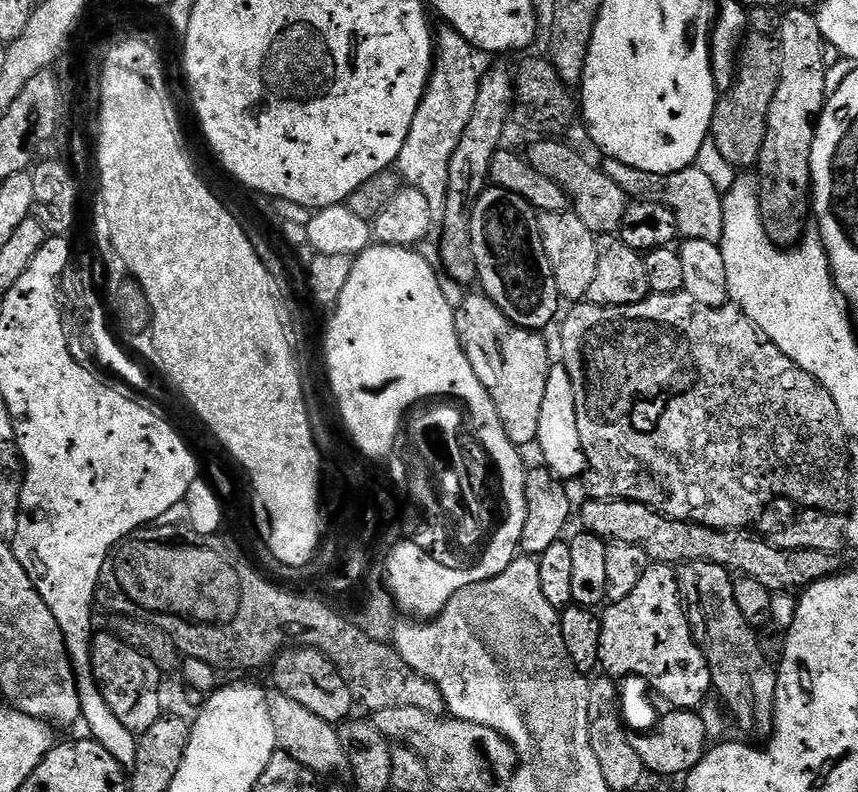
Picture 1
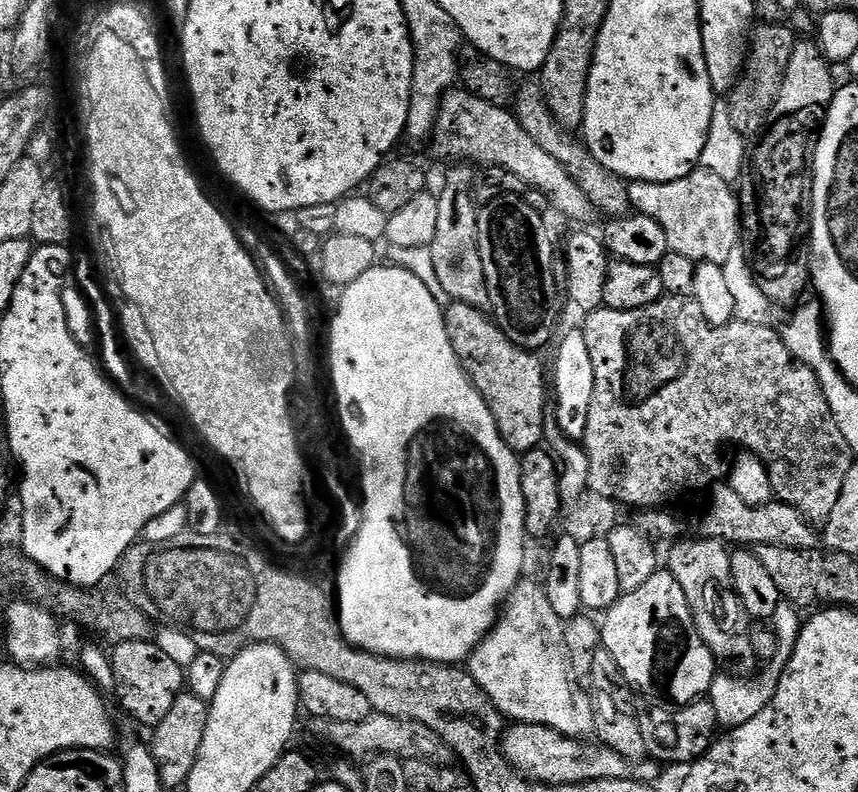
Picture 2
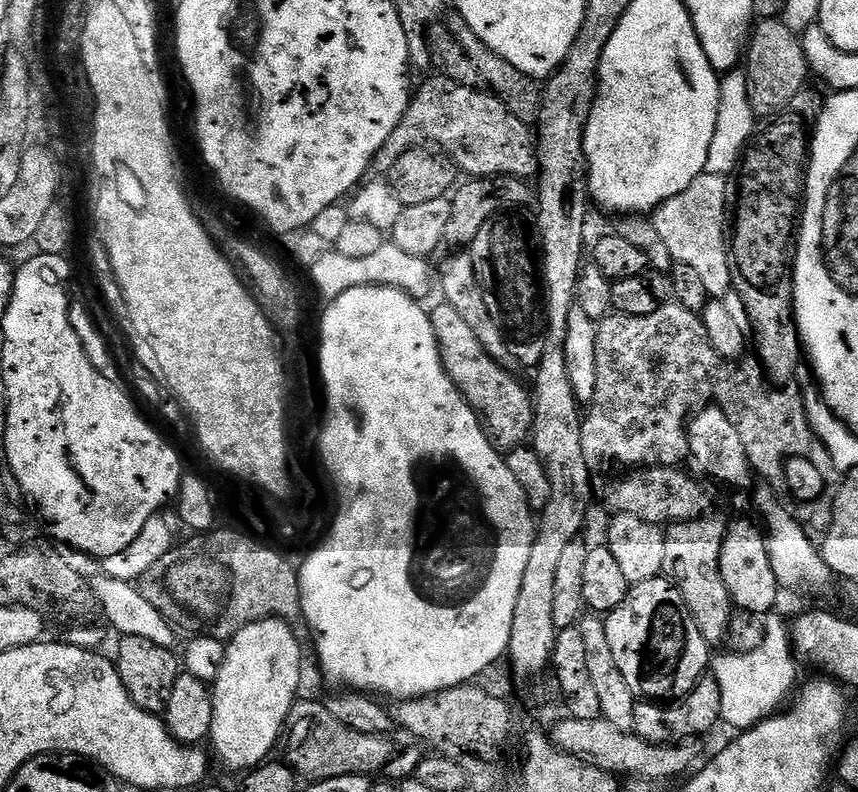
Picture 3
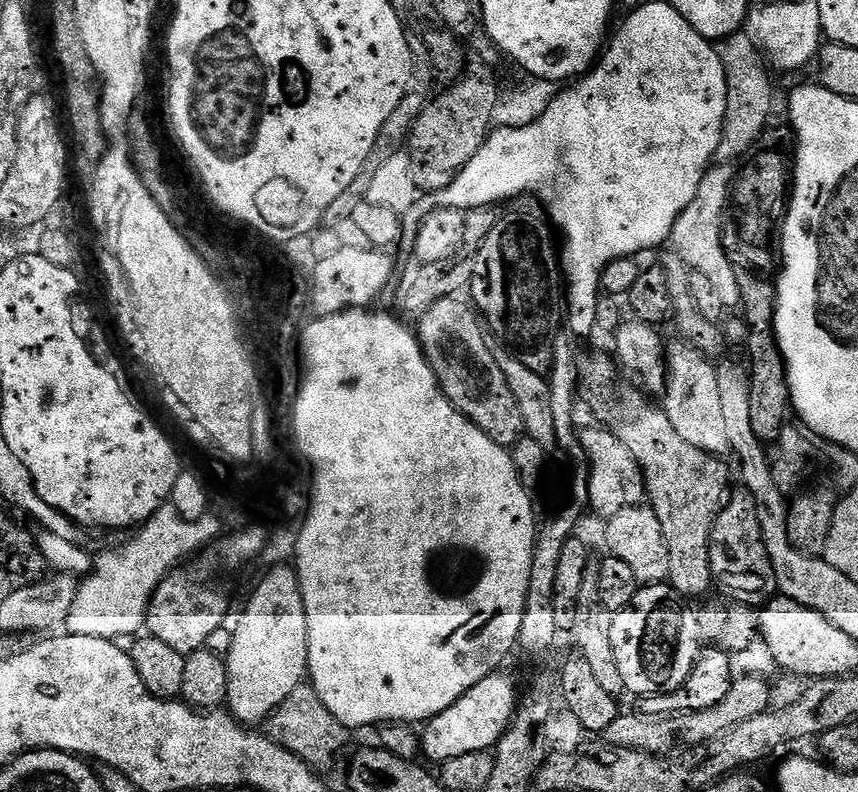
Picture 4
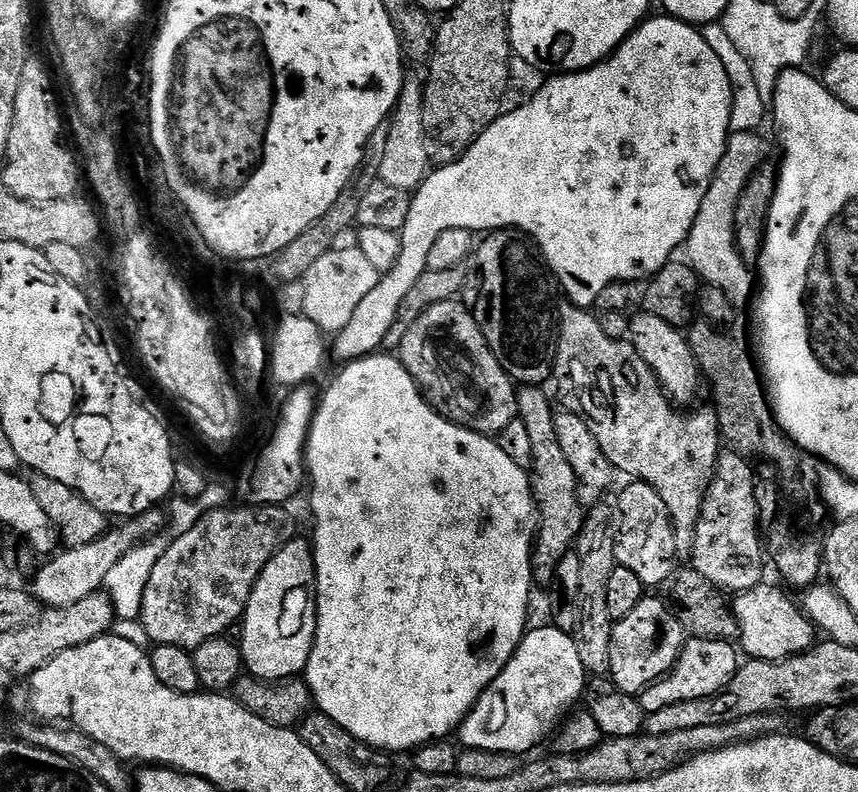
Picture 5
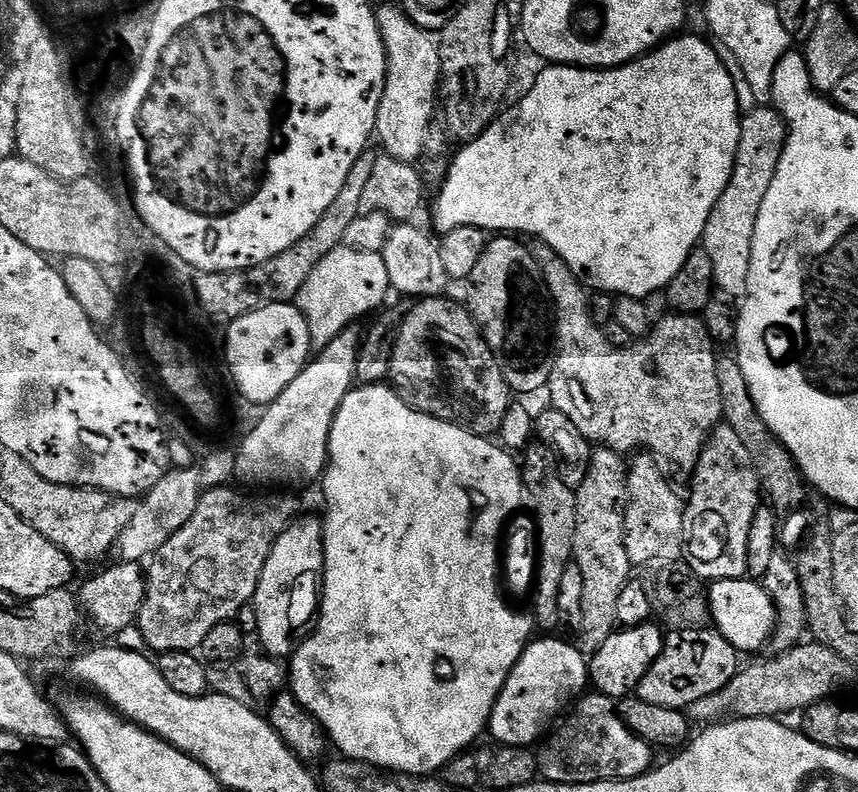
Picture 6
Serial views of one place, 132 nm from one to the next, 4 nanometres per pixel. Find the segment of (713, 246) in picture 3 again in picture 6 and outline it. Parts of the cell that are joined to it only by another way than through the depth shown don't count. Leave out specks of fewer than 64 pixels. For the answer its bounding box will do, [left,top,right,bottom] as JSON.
[702,106,788,298]

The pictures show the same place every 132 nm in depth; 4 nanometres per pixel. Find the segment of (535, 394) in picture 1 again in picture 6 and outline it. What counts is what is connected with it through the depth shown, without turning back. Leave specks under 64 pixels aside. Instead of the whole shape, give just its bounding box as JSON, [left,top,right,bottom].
[391,298,514,437]

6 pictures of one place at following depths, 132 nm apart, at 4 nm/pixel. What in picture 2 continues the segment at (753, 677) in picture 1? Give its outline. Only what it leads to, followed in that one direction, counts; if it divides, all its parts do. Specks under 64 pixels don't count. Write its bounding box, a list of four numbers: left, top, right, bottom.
[666,538,758,677]

